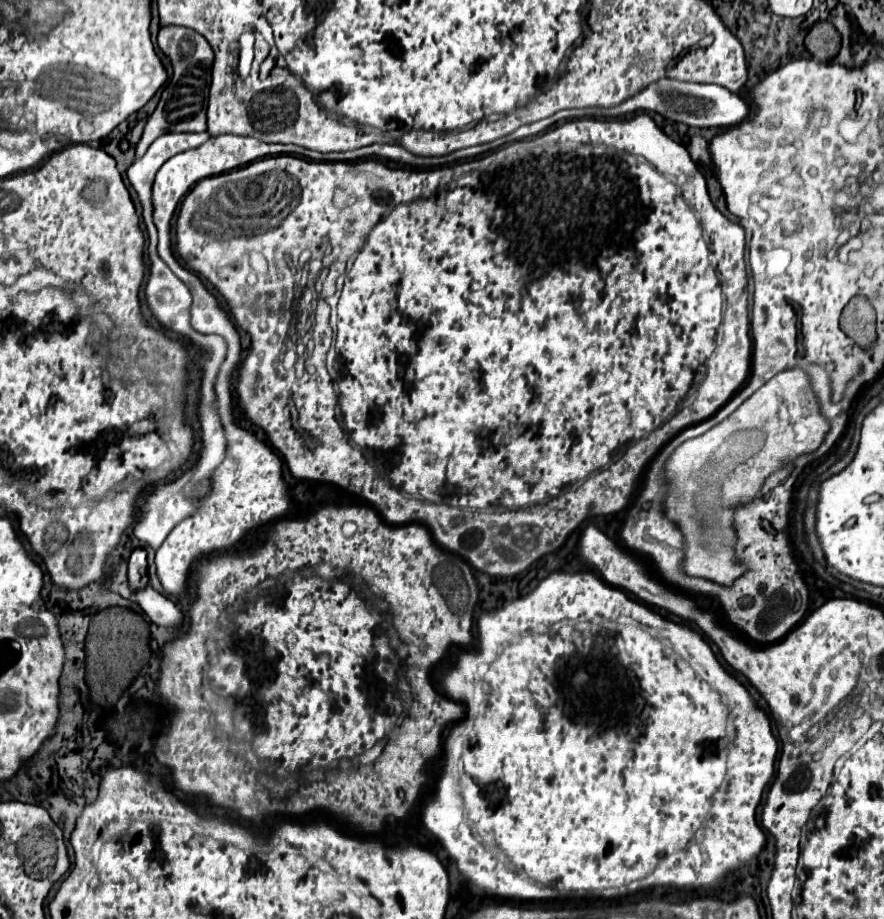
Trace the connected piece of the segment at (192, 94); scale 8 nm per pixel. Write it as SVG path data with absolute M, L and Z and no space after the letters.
M168 25L162 27L158 33L158 45L170 57L174 73L170 77L170 83L162 91L162 99L156 111L148 117L144 135L136 147L136 157L142 157L146 149L152 145L152 141L168 131L196 131L196 133L206 131L206 97L208 85L212 81L212 61L214 61L214 51L210 43L204 37L200 37L200 33L196 33L194 29Z

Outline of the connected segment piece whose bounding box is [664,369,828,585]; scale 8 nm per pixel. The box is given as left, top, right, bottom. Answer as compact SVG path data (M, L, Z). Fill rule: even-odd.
M788 369L774 375L768 383L764 383L752 397L748 397L730 417L712 427L708 433L688 439L682 443L666 463L666 477L670 481L670 493L666 497L664 511L672 521L682 525L684 535L688 537L686 563L684 569L690 575L706 577L722 585L730 585L736 577L744 573L744 567L732 561L732 547L736 541L732 527L732 507L738 503L746 503L754 499L756 491L762 487L764 479L776 471L786 459L794 459L802 453L814 451L828 431L828 421L820 415L818 403L812 393L810 401L810 383L804 371ZM692 523L700 525L700 531L692 531Z

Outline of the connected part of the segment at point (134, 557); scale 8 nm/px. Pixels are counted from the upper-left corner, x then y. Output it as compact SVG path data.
M134 549L128 559L128 583L132 593L148 585L148 561L144 549Z

